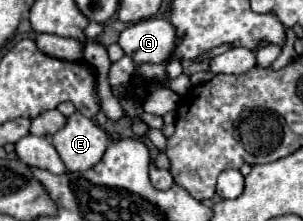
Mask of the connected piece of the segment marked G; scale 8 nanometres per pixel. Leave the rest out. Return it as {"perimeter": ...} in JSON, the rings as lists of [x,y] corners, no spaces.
{"perimeter":[[[165,18],[141,20],[125,28],[119,36],[119,46],[125,56],[133,58],[139,68],[143,64],[163,64],[171,60],[177,44],[177,28]]]}

